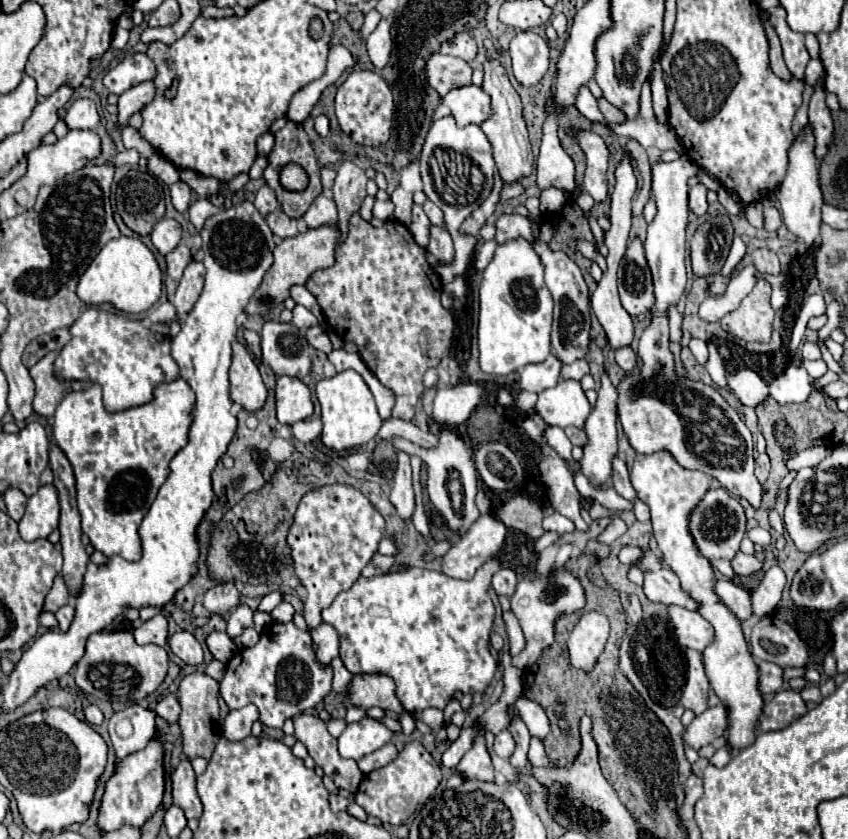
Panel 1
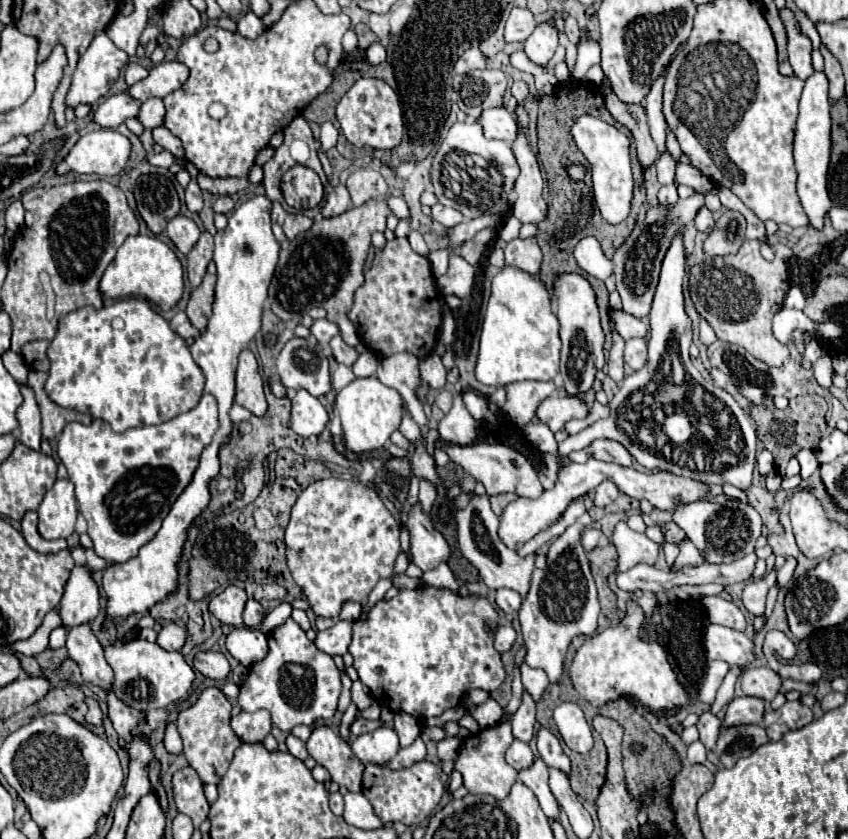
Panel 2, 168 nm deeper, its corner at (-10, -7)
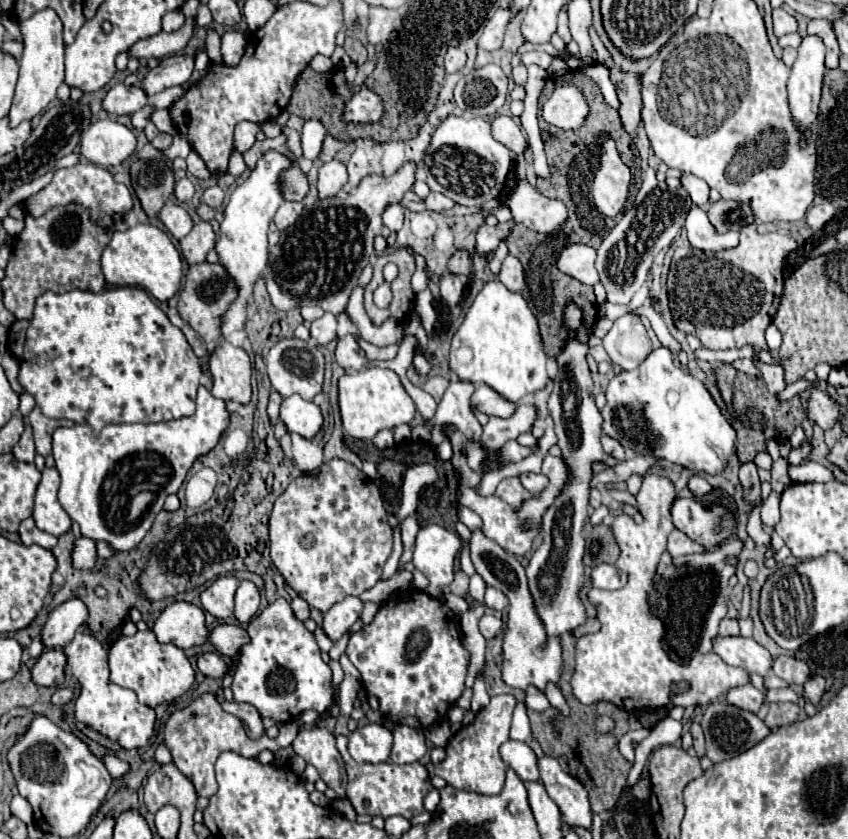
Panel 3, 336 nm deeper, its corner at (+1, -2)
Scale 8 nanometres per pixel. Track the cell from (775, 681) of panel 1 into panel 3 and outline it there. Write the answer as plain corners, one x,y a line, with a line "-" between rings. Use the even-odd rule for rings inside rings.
646,474
640,492
636,494
640,512
644,516
642,524
636,524
630,516
616,516
612,522
612,530
616,536
616,542
620,546
620,558
616,560
616,568
624,570
628,574
628,582
620,590
594,590
594,600
590,600
596,610
598,610
598,620
600,620
600,630
596,634
586,634
578,640
576,644
576,672
572,676
572,690
574,696
582,704
594,704
594,702
612,702
616,706
628,712
647,708
662,708
667,706
706,706
708,702
714,702
720,694
726,694
734,686
742,686
748,682
748,674
744,670
738,670
734,666
728,666
718,654
708,652
696,652
696,662
690,662
688,666
682,666
666,654
662,646
662,636
664,636
664,626
658,616
652,614
650,602
648,602
648,590
652,588
654,576
656,576
656,566
666,550
666,538
674,530
672,518
670,518
670,506
676,498
674,484
668,476
664,474

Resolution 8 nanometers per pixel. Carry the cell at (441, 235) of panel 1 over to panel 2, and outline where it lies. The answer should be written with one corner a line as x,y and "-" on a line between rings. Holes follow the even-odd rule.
461,255
449,257
449,271
437,279
437,285
441,287
441,293
453,293
459,297
467,297
475,279
475,267
469,265

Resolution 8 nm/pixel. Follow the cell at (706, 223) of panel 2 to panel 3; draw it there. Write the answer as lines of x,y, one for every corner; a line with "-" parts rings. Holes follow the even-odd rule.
692,206
692,210
686,216
686,232
692,248
698,250
710,250
710,252
720,252
728,248
738,246
738,232
732,232
732,240
718,240
716,228
710,224
708,216
704,210
698,206

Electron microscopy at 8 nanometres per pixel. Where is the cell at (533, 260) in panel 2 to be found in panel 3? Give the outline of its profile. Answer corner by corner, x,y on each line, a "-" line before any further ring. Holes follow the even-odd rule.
512,254
506,256
498,280
500,280
508,290
512,290
512,292
522,292
522,290
526,288
524,270
522,270
522,264
518,262
518,258
514,258

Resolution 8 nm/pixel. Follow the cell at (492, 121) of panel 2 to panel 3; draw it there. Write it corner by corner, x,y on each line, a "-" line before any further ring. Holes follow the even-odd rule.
496,116
492,120
492,134
498,142
508,146
516,154
524,154
530,148
520,126
510,116

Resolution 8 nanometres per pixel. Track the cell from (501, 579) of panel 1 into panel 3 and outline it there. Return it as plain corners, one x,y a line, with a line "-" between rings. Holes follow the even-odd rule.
486,588
486,598
484,598
484,604
496,612
502,612
506,606
508,606
508,598
496,590
496,588

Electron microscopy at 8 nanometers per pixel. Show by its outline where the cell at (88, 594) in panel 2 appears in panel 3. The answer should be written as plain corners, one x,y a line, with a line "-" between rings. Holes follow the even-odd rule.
78,598
66,600
62,606
54,608
42,628
42,644
44,648
58,648
70,644
76,630
88,620
88,610
84,602

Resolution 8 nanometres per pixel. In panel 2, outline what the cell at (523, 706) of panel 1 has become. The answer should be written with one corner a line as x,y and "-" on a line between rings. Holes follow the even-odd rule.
541,727
537,731
537,749
539,749
539,755
545,761
545,765
557,767
557,769
561,769
561,771
565,771
569,775
569,769
571,769
569,757
563,753
561,741
551,729

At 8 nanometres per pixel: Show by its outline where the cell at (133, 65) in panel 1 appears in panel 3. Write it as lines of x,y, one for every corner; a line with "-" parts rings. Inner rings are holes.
174,54
164,58
158,68
152,68
148,76
142,80
142,88
148,96
154,96
170,86
182,86
190,80
194,70
194,56

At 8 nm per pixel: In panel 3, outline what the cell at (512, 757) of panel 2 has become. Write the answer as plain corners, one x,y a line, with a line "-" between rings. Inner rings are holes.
508,740
500,746
502,760
524,780
524,782
540,782
540,768
534,750
526,742

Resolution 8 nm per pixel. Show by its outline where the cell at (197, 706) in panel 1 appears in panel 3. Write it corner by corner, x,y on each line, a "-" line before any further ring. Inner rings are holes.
202,694
190,706
186,706
170,716
170,720
166,722
166,728
164,728
164,744
172,754
174,766
194,784
196,794
210,798
218,790
218,784
214,778
214,762
222,752
232,750
244,758
256,758
262,750
278,752
282,748
288,748
292,744
292,740
296,738
296,734
298,734
296,722
286,722
284,726
280,726
278,738
272,740
264,734
258,740
250,740
244,732
242,722
236,716
226,714
220,708
214,694

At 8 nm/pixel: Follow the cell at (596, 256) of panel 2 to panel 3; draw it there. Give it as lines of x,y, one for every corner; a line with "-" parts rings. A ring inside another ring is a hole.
574,244
568,246
560,258
558,258
558,268
580,280
582,284
590,284
594,286
598,282
598,272
594,268
594,260
596,260
596,250
590,246
582,246
582,244

